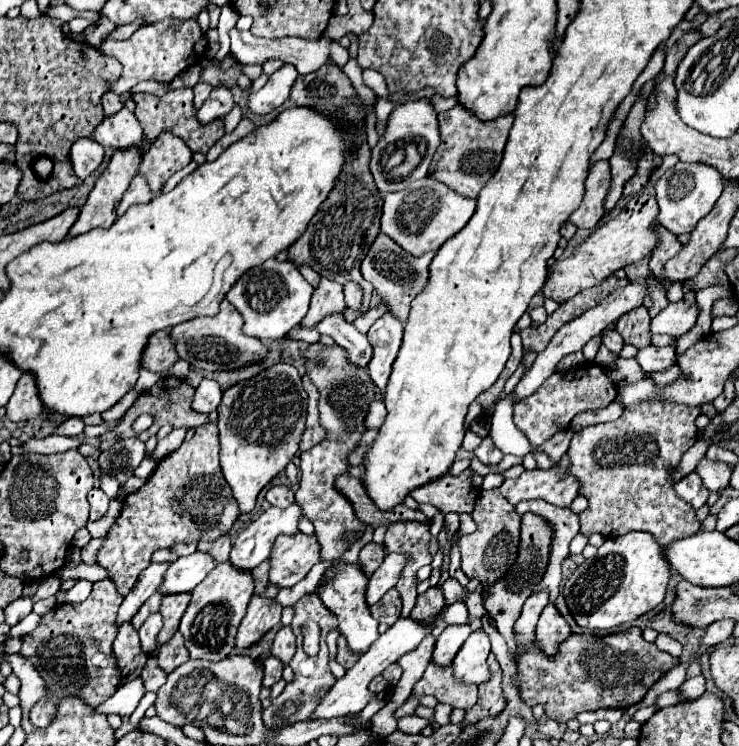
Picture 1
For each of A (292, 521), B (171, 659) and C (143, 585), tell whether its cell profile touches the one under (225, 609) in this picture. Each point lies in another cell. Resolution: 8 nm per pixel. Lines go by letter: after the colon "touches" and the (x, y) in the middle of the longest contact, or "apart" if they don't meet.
A: touches (239, 566)
B: touches (184, 643)
C: apart

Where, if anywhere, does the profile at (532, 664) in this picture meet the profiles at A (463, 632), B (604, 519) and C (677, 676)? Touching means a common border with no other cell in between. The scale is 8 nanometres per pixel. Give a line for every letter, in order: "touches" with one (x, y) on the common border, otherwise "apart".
A: apart
B: apart
C: touches (651, 686)

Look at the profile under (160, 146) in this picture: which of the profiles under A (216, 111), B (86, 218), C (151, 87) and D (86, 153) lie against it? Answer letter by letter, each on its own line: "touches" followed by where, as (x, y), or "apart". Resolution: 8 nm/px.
A: apart
B: touches (139, 162)
C: apart
D: apart

